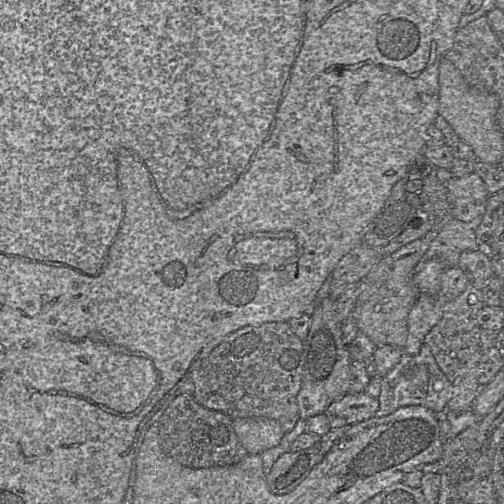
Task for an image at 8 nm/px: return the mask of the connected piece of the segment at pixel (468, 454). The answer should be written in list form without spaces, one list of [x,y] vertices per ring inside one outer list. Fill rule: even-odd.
[[[468,427],[458,435],[444,439],[441,458],[418,466],[405,476],[403,483],[419,488],[425,475],[437,473],[447,474],[451,483],[456,484],[461,479],[473,477],[472,469],[481,456],[482,445],[477,442],[477,429]]]

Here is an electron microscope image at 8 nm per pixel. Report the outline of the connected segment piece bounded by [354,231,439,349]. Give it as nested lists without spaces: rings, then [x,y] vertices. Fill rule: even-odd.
[[[430,231],[383,257],[359,282],[359,295],[354,308],[359,331],[376,346],[393,345],[403,349],[408,336],[408,315],[420,296],[413,284],[415,267],[427,252],[439,231]]]

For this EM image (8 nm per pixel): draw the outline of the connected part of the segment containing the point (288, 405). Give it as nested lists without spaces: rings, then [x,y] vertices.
[[[287,322],[245,326],[226,335],[191,372],[192,396],[205,408],[223,412],[232,419],[275,419],[288,433],[299,420],[297,395],[302,384],[303,366],[303,342]]]

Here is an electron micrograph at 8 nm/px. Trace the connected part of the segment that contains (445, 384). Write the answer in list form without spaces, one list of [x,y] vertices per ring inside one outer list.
[[[423,344],[417,355],[403,353],[400,361],[381,377],[381,390],[378,396],[379,408],[375,417],[391,414],[400,407],[420,405],[429,408],[439,416],[447,410],[449,400],[453,395],[454,385],[441,371],[430,347]]]

